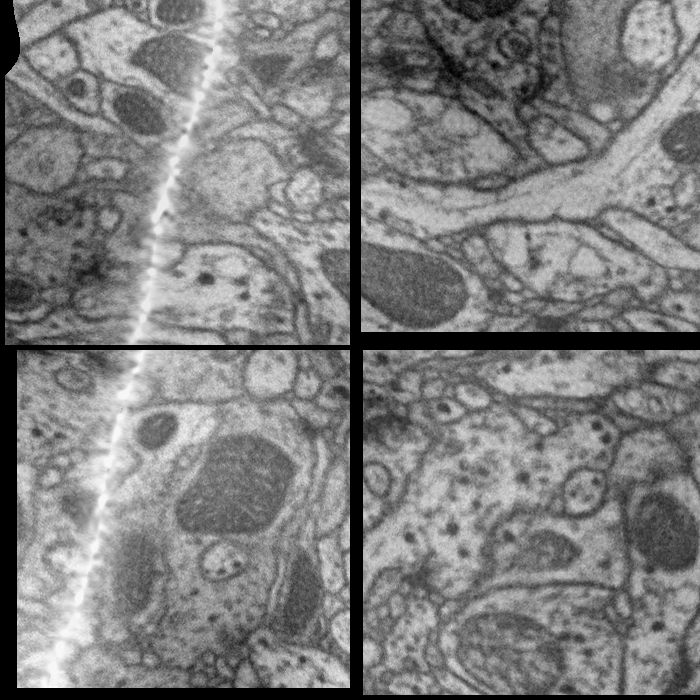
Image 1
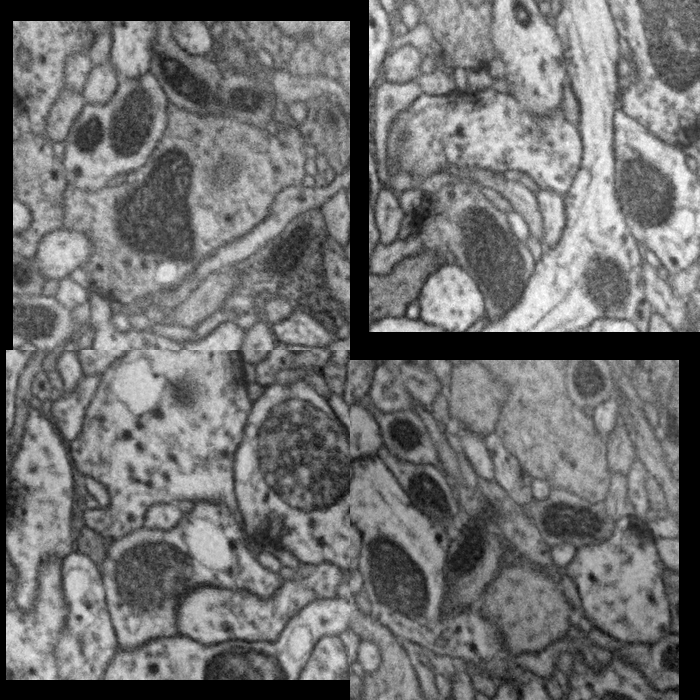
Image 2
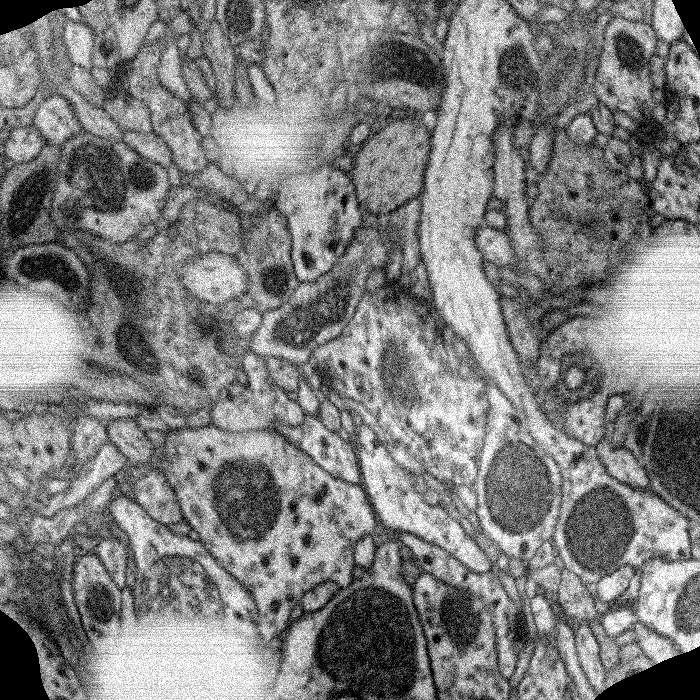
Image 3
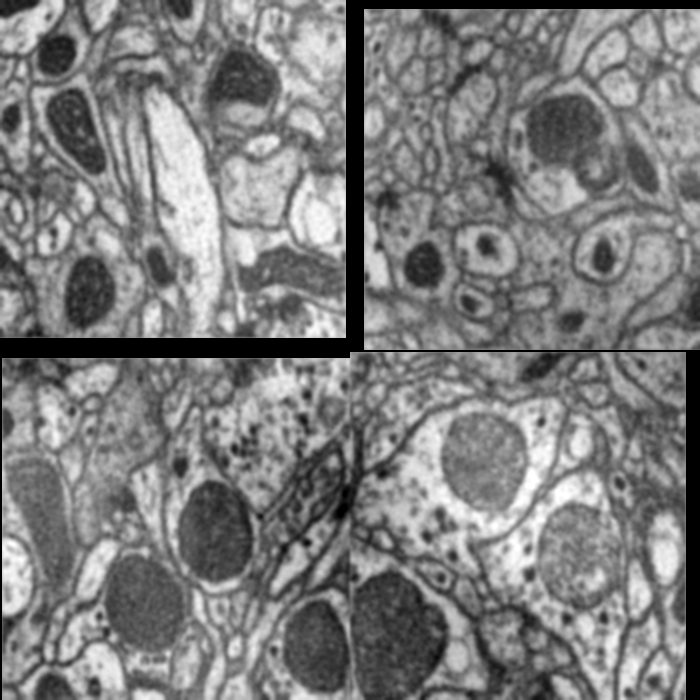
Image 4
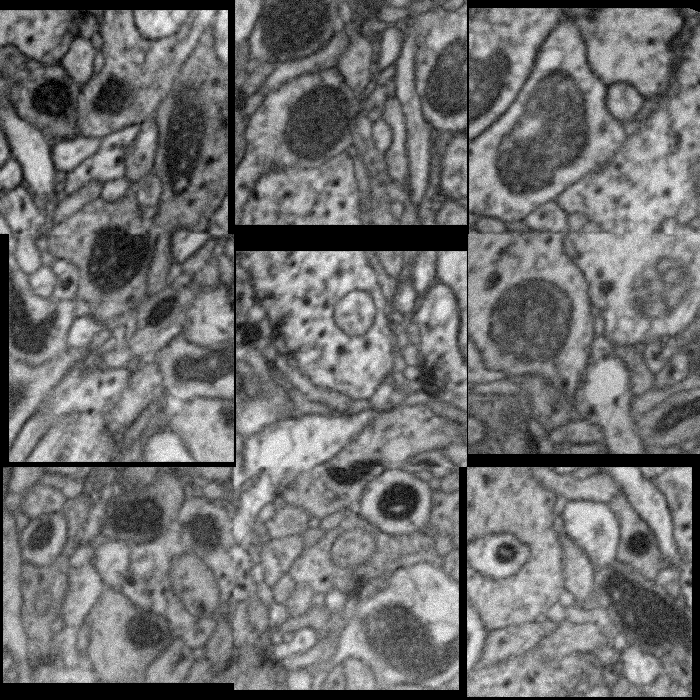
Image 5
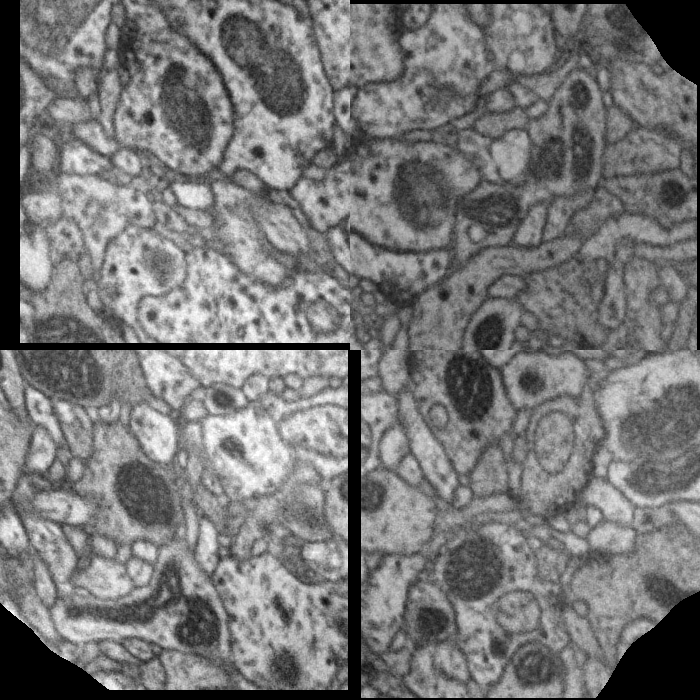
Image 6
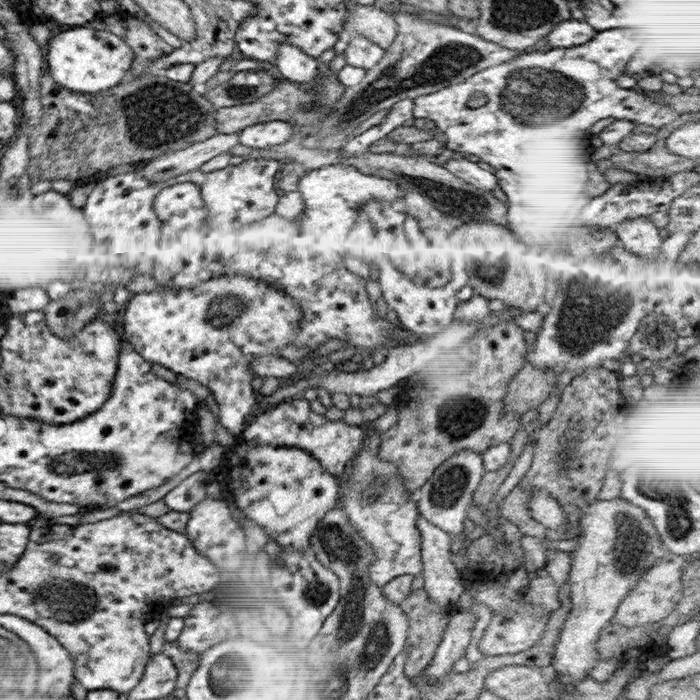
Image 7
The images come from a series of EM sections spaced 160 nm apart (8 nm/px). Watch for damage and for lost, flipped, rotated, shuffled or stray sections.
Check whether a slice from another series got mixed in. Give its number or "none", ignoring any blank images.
none

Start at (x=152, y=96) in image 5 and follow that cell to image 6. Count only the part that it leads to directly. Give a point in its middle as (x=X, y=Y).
(x=8, y=439)

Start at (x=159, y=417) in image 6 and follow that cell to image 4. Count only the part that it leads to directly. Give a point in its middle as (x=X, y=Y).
(x=152, y=326)

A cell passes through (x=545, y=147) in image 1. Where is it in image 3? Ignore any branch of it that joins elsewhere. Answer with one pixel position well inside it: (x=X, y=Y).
(x=620, y=464)

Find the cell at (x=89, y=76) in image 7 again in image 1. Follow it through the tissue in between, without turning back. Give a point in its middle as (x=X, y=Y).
(x=648, y=38)

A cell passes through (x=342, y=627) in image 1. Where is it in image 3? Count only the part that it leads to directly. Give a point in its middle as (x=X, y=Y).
(x=107, y=462)

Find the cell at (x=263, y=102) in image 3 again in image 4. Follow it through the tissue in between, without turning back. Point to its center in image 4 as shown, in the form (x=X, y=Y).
(x=371, y=123)

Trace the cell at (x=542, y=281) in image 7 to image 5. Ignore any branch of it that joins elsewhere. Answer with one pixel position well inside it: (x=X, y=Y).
(x=216, y=432)

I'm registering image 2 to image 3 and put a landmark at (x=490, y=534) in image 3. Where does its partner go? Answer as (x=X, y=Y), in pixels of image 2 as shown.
(x=695, y=213)

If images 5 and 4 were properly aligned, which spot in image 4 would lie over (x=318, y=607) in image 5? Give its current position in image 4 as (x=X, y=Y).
(x=479, y=116)

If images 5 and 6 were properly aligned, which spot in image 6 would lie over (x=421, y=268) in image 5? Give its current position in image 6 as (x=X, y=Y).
(x=316, y=234)

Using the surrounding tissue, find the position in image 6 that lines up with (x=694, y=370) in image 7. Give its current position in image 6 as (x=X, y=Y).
(x=591, y=582)

